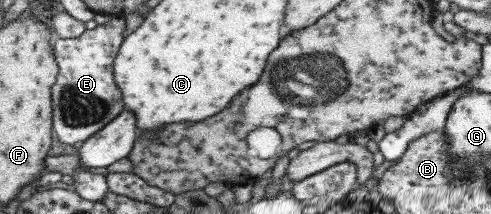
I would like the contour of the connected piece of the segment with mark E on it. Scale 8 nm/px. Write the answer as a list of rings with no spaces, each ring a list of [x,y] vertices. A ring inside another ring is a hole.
[[[111,16],[106,25],[84,29],[77,37],[59,38],[53,43],[52,51],[58,72],[51,87],[51,131],[61,143],[73,145],[77,141],[85,141],[124,109],[112,73],[112,61],[123,41],[124,29],[125,19]]]

